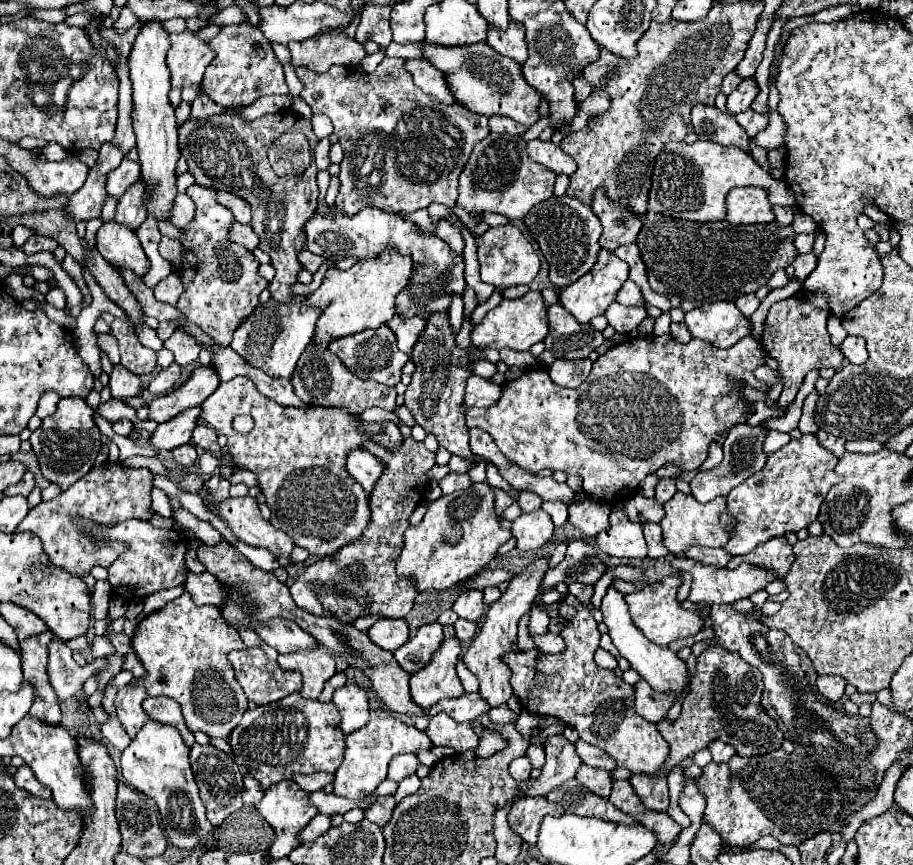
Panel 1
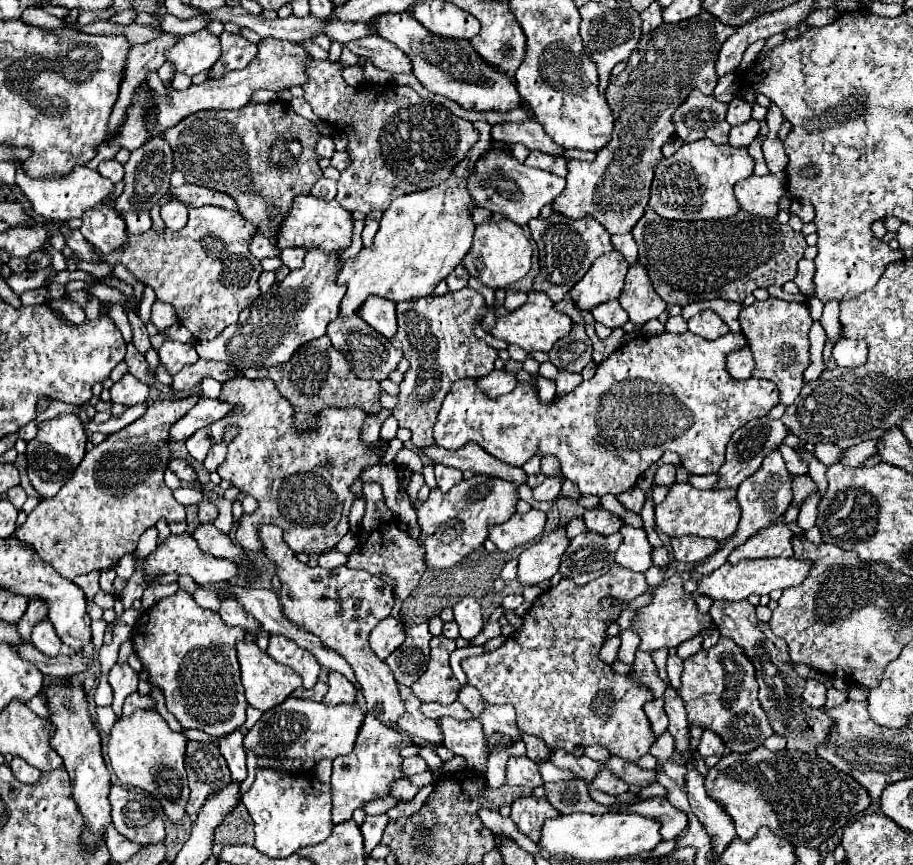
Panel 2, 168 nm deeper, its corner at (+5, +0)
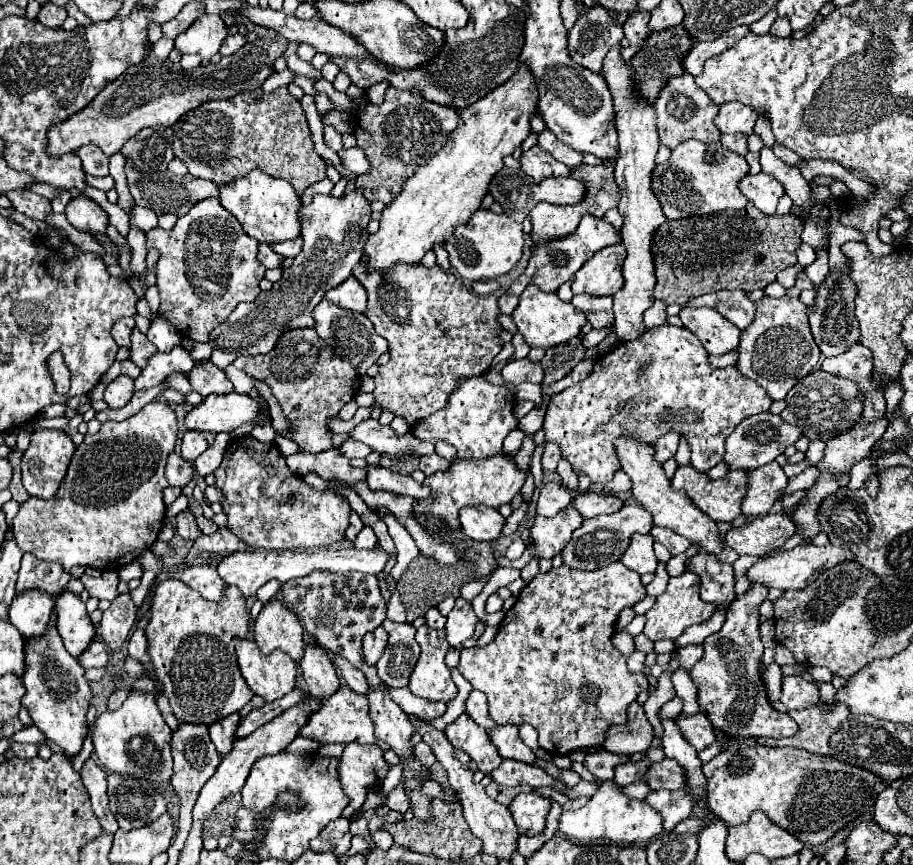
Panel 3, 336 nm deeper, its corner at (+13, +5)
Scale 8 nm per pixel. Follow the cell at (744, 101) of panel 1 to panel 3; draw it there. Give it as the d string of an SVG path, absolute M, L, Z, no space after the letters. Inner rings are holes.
M729 101L729 103L721 105L719 115L715 119L715 125L721 129L721 133L745 133L745 135L749 135L753 131L755 121L757 121L757 113L753 109L749 109L749 105Z

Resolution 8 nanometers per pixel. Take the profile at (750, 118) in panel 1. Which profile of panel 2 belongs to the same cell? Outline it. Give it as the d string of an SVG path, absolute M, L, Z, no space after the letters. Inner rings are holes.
M749 120L741 126L735 126L731 128L729 132L729 144L735 146L735 148L741 148L741 146L749 146L751 140L759 134L759 122L757 120Z

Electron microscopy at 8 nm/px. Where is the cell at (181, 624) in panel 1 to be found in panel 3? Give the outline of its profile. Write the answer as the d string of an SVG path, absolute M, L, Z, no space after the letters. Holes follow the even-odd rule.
M167 579L157 585L151 605L151 619L145 627L147 653L153 663L155 681L163 687L163 693L171 703L173 715L179 721L189 721L193 725L209 727L213 721L237 713L243 705L251 701L253 693L249 691L245 679L241 677L233 649L233 637L247 637L247 633L249 633L249 615L245 599L237 587L229 587L221 603L211 603L177 579Z

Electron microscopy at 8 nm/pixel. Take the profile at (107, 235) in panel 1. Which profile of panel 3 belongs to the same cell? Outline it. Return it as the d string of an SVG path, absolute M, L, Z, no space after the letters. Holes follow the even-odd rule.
M85 195L71 199L65 215L77 231L89 231L91 235L103 235L109 225L107 211L103 211L95 201Z

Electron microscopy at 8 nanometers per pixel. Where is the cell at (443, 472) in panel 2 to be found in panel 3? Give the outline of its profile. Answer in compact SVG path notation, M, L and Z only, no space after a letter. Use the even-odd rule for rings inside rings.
M439 455L421 457L421 459L419 459L419 469L421 469L425 475L433 475L433 473L437 473L437 471L447 471L447 469L449 469L449 461L445 461L445 459L439 457Z

